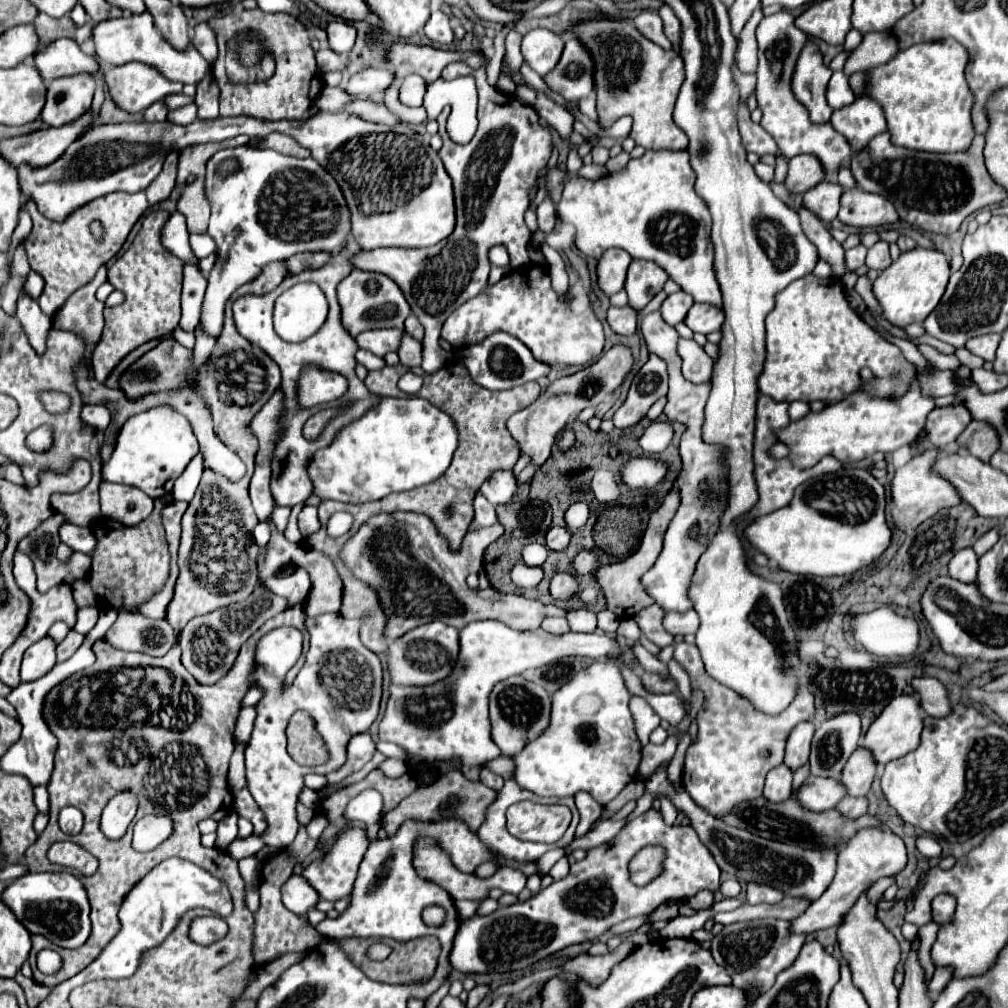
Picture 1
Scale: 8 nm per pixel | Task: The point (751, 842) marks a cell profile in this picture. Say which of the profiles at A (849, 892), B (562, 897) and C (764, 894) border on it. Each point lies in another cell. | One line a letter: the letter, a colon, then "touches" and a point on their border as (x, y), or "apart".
A: touches (831, 880)
B: touches (707, 848)
C: touches (768, 885)

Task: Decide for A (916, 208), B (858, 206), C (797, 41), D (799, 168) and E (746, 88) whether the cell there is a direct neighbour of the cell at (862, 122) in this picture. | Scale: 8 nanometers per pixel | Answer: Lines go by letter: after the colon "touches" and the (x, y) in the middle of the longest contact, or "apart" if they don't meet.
A: touches (869, 141)
B: apart
C: touches (842, 134)
D: apart
E: apart

